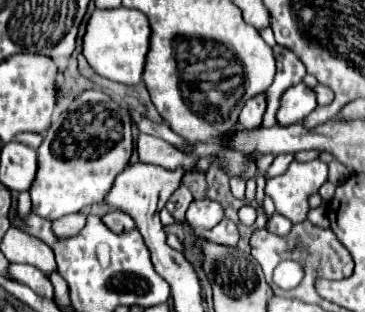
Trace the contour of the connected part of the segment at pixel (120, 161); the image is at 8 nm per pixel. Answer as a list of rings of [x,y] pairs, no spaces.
[[[102,90],[82,92],[50,124],[38,148],[38,172],[30,188],[32,212],[58,220],[82,208],[98,204],[110,192],[112,182],[132,156],[132,118],[128,110],[110,100]]]

